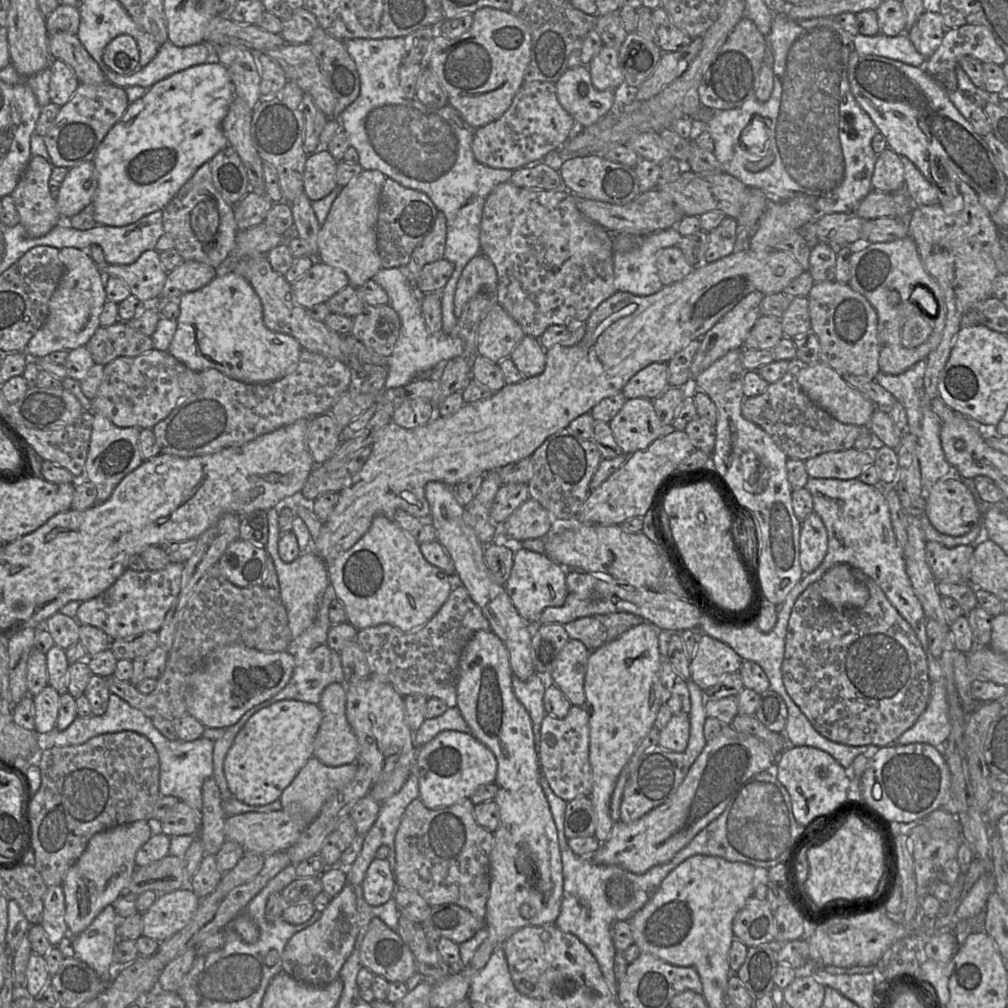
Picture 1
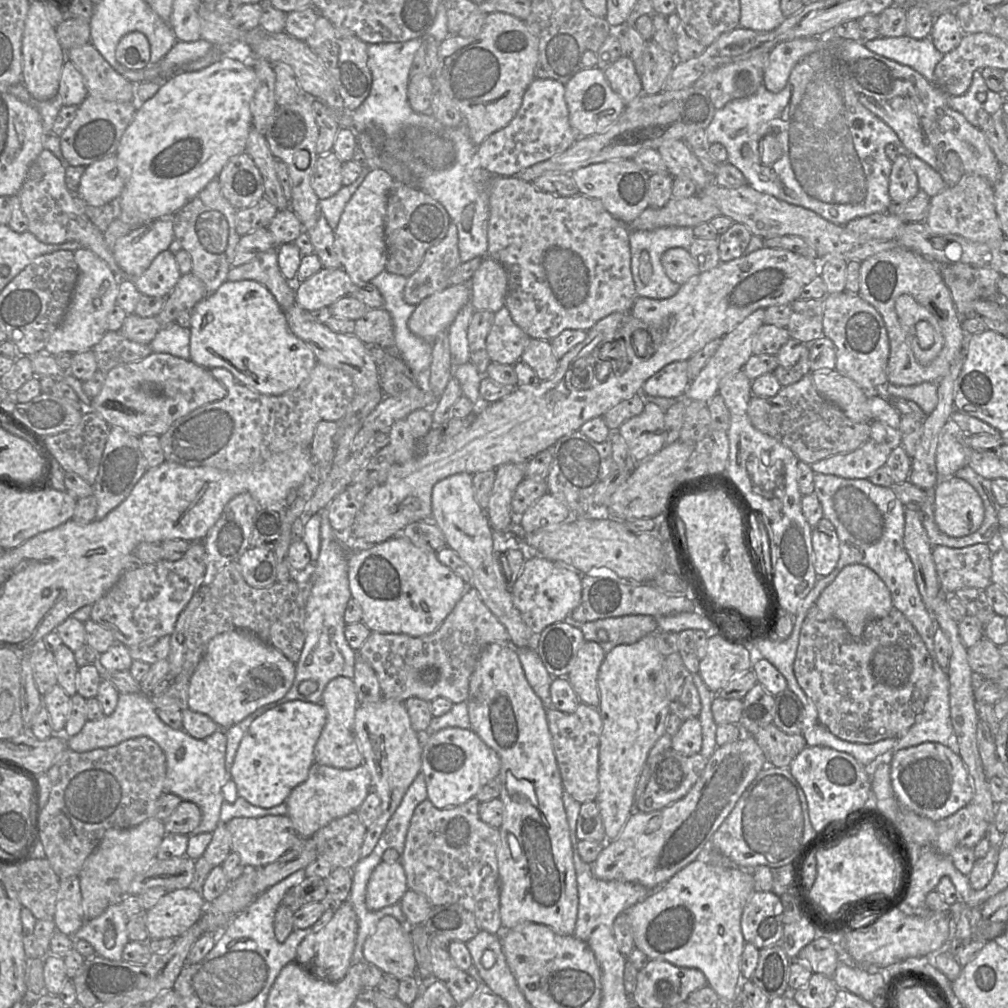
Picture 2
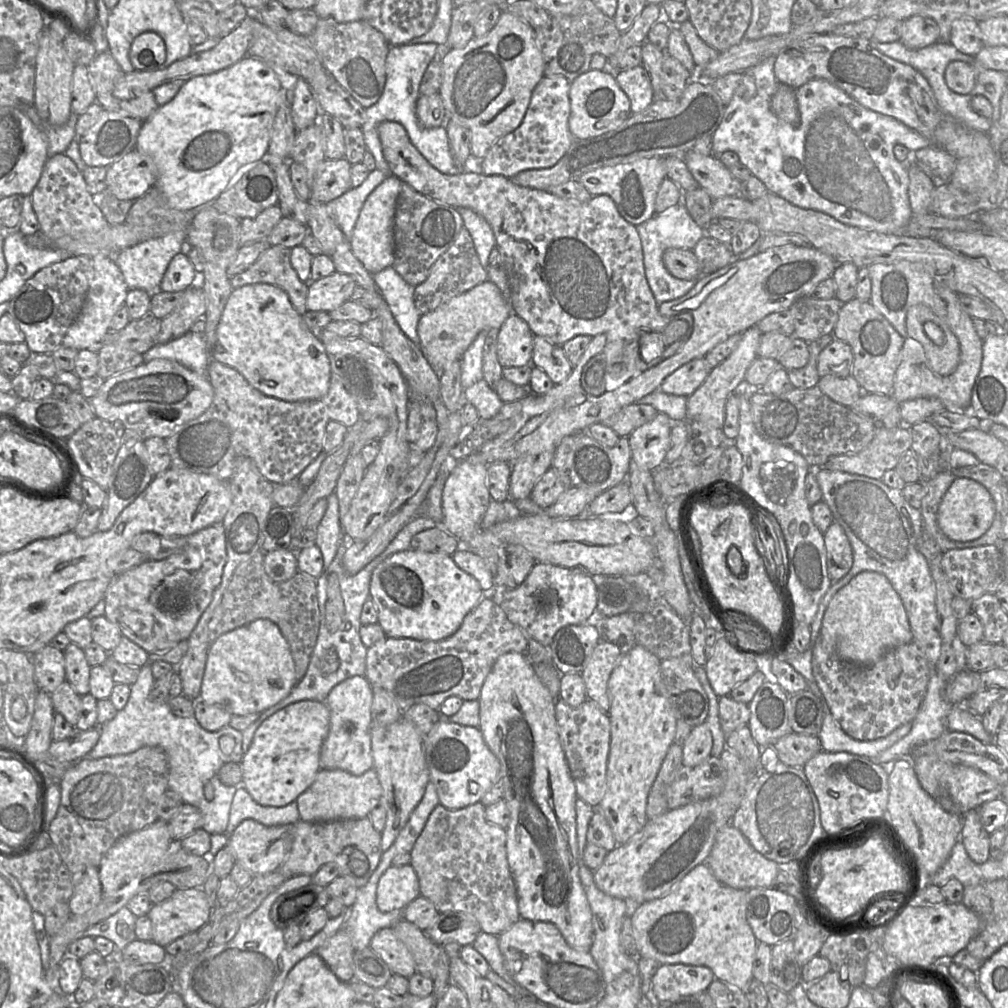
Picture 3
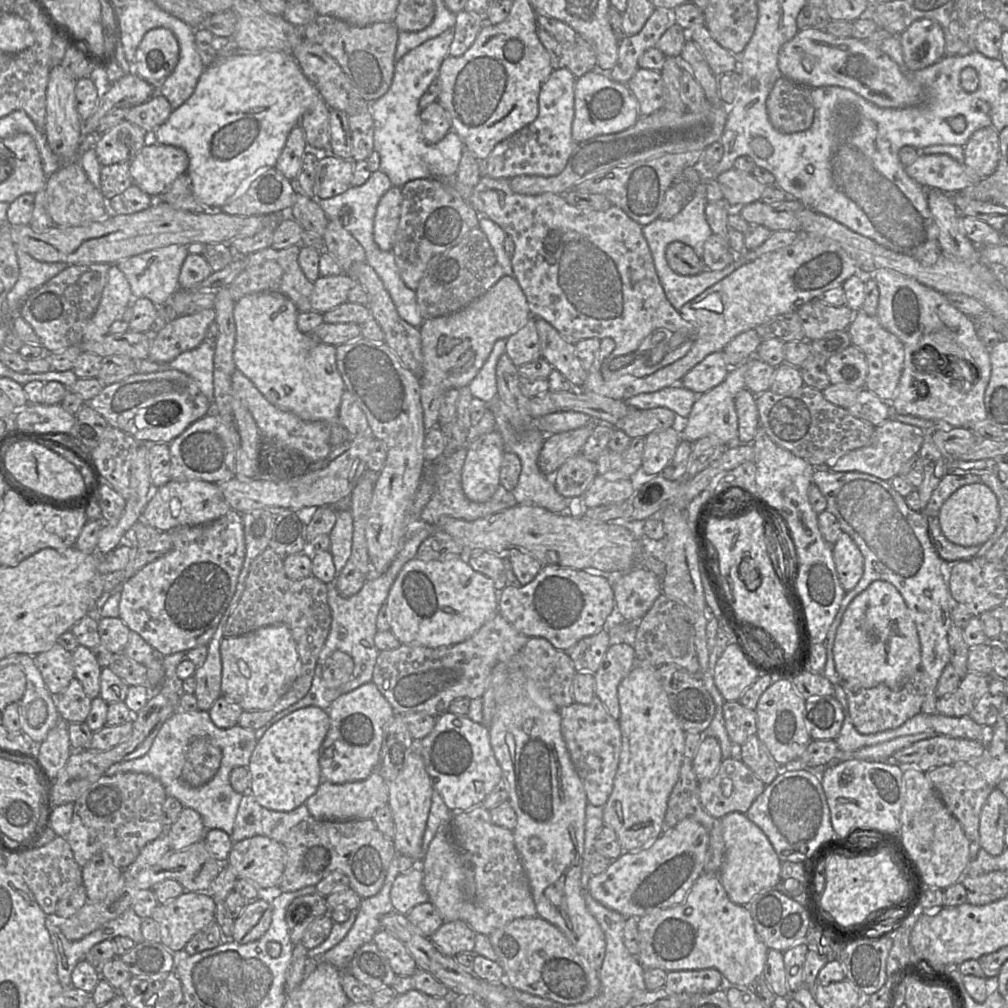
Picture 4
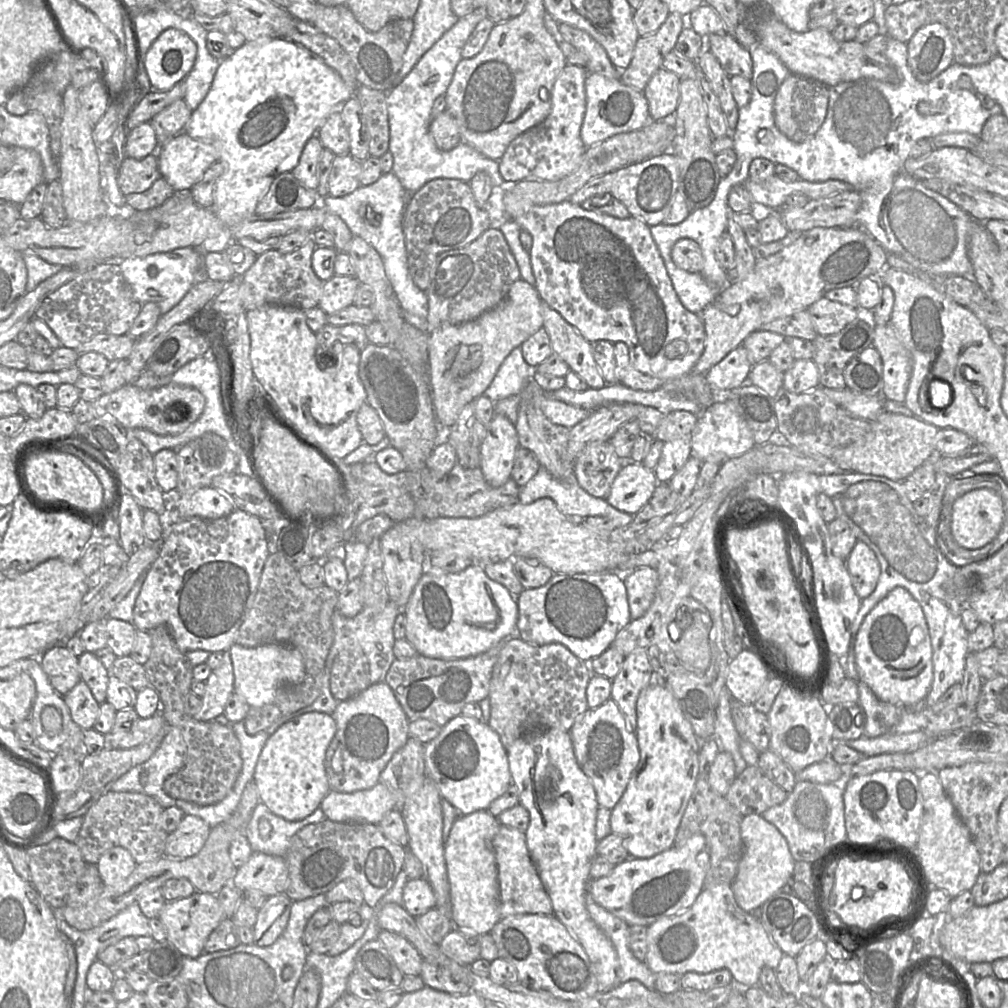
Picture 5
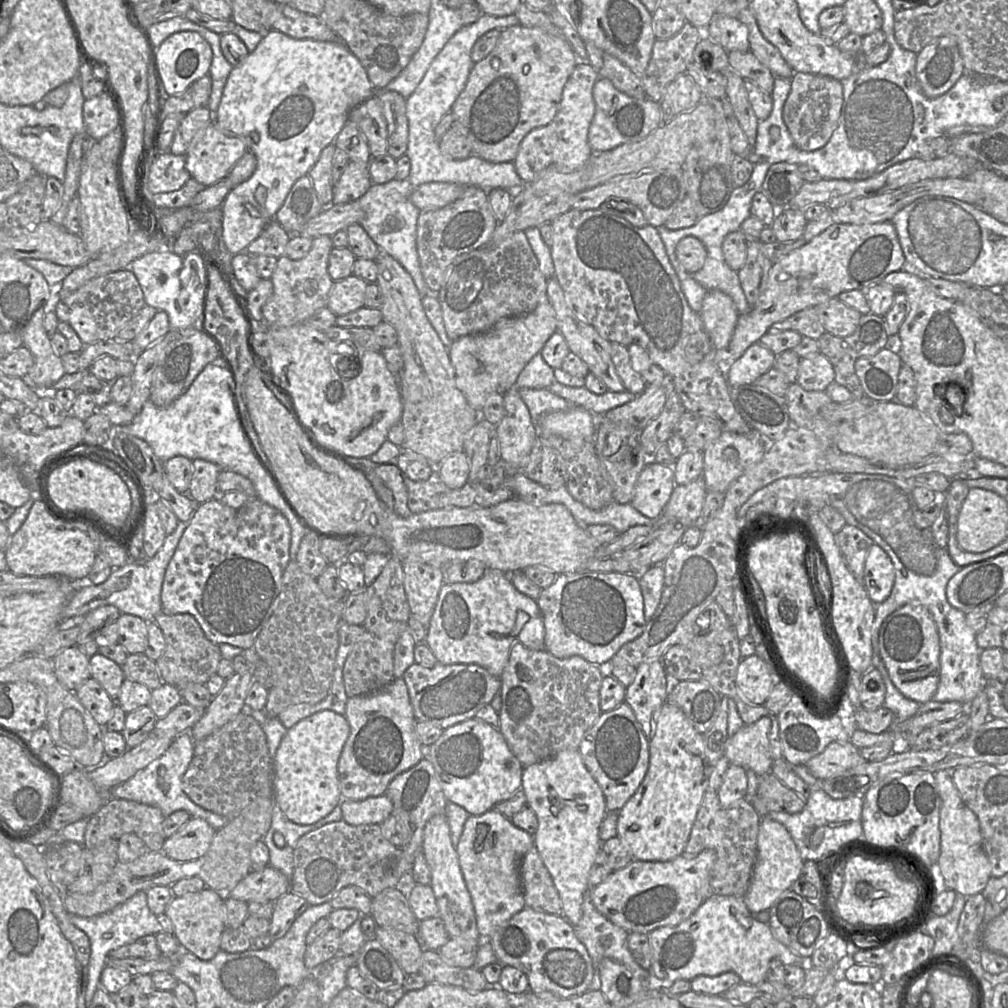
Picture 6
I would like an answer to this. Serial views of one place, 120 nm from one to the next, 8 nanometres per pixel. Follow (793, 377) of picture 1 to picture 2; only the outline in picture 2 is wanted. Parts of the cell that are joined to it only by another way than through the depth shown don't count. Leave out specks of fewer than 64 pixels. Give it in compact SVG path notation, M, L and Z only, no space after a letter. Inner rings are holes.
M811 374L782 387L771 397L752 394L747 414L753 427L769 435L794 452L799 461L813 464L832 455L850 453L870 440L870 422L849 419L835 404L816 389Z

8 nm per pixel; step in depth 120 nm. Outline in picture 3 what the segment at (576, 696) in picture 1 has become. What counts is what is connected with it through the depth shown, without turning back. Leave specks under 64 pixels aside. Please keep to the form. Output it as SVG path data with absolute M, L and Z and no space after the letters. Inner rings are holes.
M601 640L581 672L587 698L595 702L606 713L610 708L608 681L623 653L624 650L618 645Z

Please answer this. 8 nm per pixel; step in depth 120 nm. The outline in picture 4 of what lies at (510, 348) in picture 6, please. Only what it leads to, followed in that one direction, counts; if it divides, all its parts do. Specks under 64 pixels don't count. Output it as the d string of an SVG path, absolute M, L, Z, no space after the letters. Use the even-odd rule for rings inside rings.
M504 275L485 294L463 309L422 322L420 327L424 373L421 380L421 405L426 431L439 424L439 410L444 394L450 389L467 387L490 356L498 340L506 340L533 318L526 296L513 276Z

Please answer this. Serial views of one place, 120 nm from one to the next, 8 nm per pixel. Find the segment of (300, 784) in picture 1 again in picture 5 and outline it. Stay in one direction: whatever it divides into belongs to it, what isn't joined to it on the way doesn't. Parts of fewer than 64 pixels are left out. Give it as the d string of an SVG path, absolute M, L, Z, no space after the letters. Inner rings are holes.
M378 782L371 789L352 793L330 790L319 808L331 821L378 825L396 808L396 798L383 783Z

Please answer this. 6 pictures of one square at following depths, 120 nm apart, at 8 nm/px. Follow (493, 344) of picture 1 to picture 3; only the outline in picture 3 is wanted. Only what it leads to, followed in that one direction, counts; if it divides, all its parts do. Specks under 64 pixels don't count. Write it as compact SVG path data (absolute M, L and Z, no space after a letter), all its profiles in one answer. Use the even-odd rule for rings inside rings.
M515 313L499 328L497 357L503 367L520 367L531 364L534 335L528 324Z

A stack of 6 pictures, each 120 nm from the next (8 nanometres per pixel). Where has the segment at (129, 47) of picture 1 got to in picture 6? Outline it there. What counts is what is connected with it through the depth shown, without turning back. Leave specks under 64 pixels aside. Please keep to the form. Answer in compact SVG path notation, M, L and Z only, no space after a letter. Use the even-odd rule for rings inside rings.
M176 32L167 37L156 49L156 61L162 89L168 96L182 94L194 81L209 73L212 49L209 43L196 32Z

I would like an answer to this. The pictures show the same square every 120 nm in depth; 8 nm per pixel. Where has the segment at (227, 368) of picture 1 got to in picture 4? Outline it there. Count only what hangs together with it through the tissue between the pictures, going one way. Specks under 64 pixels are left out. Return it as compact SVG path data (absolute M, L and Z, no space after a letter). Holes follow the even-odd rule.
M259 292L254 294L245 295L240 298L234 305L234 320L236 325L236 340L233 350L233 360L235 362L236 368L245 375L260 391L260 393L273 405L276 407L292 412L304 421L321 421L328 423L331 426L330 429L330 445L331 447L336 447L344 442L351 439L349 432L337 422L339 406L341 403L341 397L343 392L346 390L344 381L338 371L336 364L336 347L332 345L322 344L316 342L310 334L302 333L297 326L297 317L299 311L295 304L285 295L275 293L275 292Z

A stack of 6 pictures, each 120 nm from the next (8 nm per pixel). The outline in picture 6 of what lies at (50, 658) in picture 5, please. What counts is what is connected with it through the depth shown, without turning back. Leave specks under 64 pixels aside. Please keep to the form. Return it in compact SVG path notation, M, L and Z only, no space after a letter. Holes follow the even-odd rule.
M76 646L60 651L52 659L52 663L58 681L71 692L75 692L81 684L91 678L89 658Z

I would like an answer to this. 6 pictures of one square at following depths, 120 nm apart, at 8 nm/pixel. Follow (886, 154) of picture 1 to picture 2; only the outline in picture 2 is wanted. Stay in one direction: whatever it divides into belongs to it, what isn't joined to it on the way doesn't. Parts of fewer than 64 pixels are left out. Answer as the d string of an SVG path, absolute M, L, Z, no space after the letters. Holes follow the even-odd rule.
M899 154L892 162L889 195L893 203L901 203L915 197L920 191L918 177L909 162L909 155Z

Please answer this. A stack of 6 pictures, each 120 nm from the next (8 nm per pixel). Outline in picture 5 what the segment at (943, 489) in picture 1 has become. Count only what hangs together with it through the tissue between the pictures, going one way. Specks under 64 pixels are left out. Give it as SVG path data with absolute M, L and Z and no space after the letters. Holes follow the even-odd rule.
M990 488L967 492L953 504L951 530L955 541L966 549L991 542L1004 523L1004 504Z

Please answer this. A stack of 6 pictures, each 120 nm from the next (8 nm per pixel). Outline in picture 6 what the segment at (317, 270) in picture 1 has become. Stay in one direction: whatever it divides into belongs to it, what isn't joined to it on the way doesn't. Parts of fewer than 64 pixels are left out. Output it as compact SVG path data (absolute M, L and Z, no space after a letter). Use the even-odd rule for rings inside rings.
M355 275L334 281L326 307L336 316L356 311L365 305L368 282Z

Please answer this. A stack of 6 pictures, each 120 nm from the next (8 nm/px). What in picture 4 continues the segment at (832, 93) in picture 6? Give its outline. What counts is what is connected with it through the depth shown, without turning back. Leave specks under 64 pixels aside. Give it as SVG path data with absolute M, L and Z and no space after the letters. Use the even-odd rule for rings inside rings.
M780 77L775 82L766 105L770 122L780 132L802 132L813 123L811 88L788 78Z

